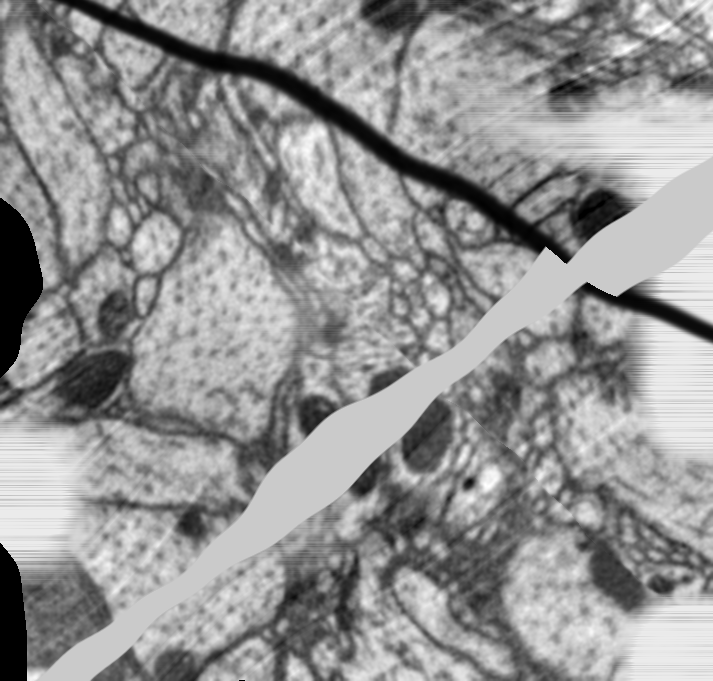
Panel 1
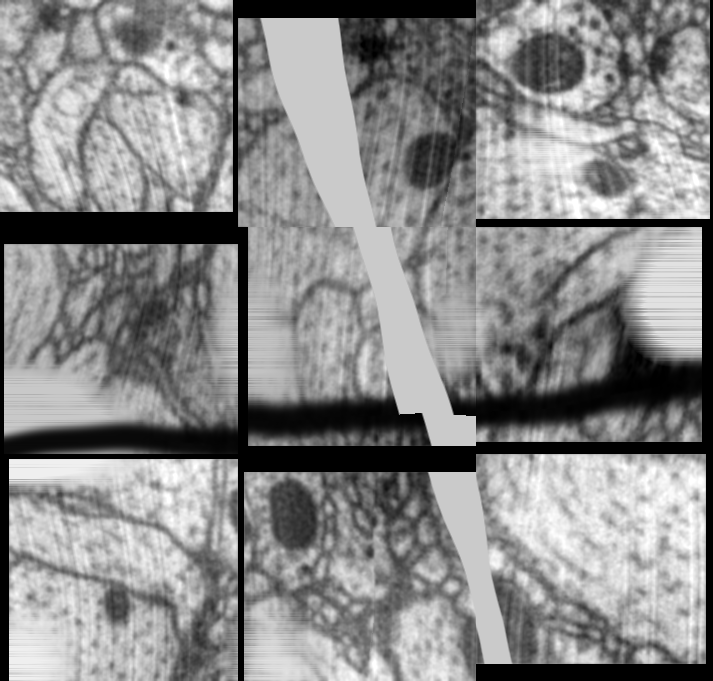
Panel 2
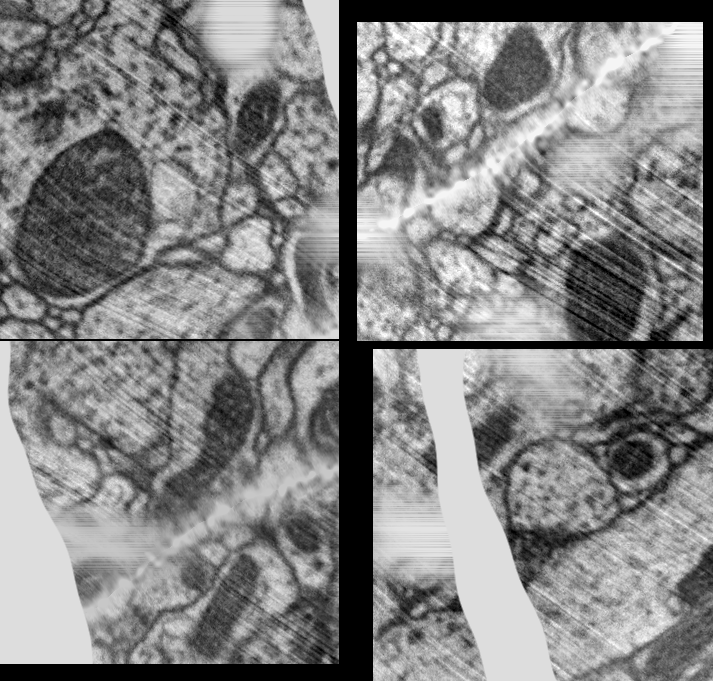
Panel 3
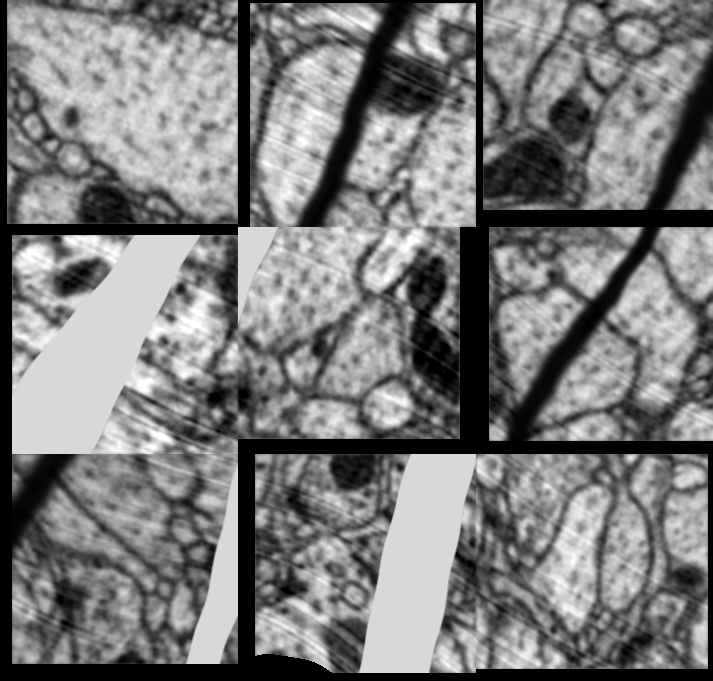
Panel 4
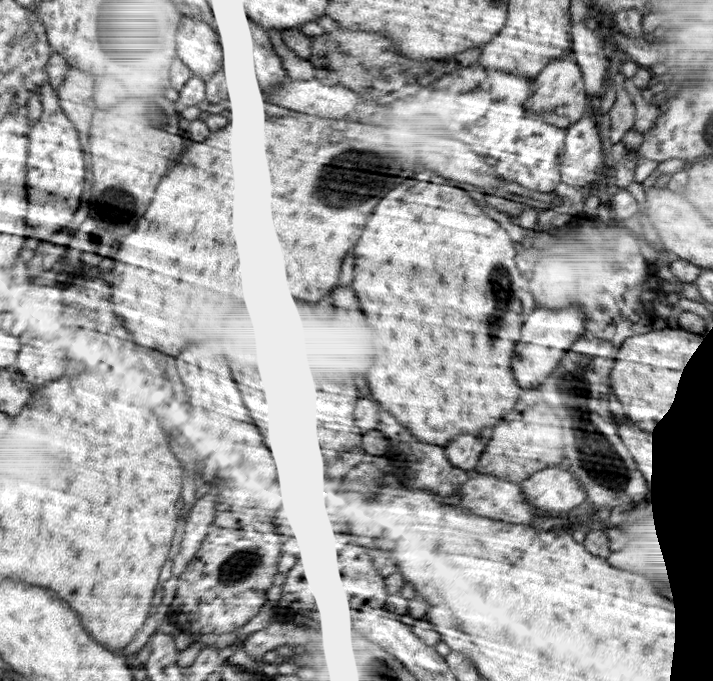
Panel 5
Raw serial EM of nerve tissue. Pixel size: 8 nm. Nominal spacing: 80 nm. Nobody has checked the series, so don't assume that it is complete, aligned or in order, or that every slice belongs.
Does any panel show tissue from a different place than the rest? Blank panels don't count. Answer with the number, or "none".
3

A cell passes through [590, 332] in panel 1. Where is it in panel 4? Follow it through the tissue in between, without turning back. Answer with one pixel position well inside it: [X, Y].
[387, 408]

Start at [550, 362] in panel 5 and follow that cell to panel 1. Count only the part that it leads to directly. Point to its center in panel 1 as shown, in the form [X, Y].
[548, 198]

